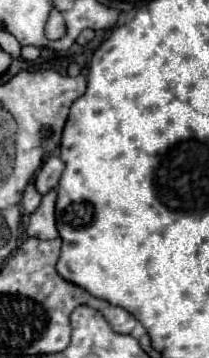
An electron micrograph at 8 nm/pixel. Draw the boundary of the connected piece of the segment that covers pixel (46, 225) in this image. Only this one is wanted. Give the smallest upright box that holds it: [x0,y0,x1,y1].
[28,191,58,239]

